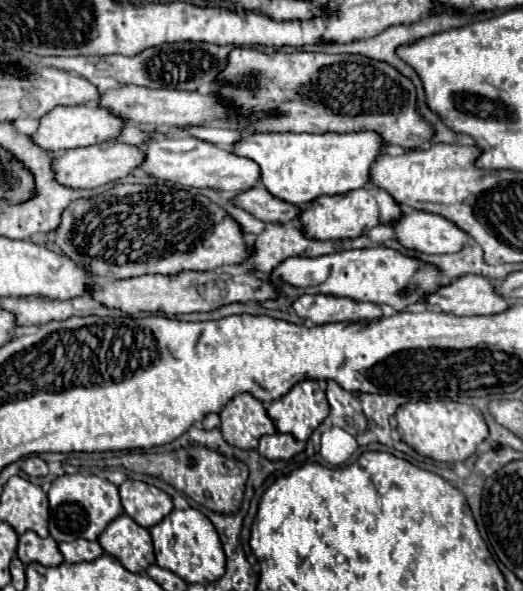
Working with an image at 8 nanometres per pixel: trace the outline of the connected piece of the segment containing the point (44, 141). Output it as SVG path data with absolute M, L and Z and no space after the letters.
M77 105L77 107L55 107L49 111L45 117L39 119L37 131L31 135L33 143L45 151L57 153L63 149L73 149L73 147L89 147L89 145L99 145L103 141L115 139L121 131L123 121L113 117L107 109L97 107L97 105Z

